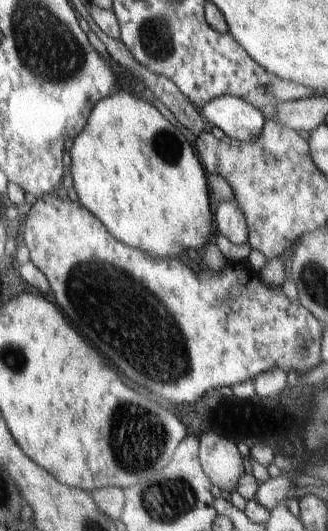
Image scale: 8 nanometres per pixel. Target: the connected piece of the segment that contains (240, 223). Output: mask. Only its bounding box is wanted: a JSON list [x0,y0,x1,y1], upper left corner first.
[214,200,249,246]

